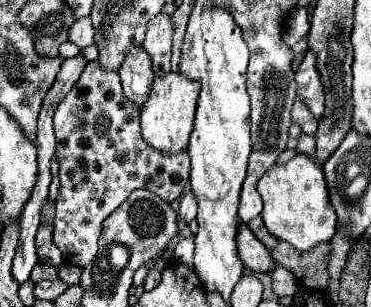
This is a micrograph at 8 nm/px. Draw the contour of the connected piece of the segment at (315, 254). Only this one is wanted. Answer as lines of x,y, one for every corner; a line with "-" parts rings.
278,242
272,252
274,260
290,270
302,286
308,290
326,290
328,288
328,256
330,244
318,244
302,254
292,254
292,246
288,242

